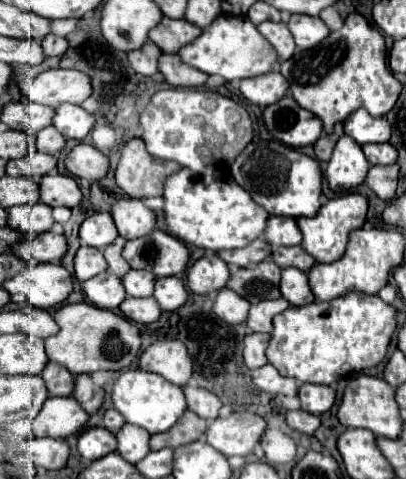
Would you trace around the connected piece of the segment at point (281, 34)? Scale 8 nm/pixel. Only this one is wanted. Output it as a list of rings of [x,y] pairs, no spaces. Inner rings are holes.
[[[261,22],[257,26],[261,36],[271,44],[271,48],[277,52],[279,62],[285,62],[295,52],[295,40],[289,32],[289,28],[283,22]]]

